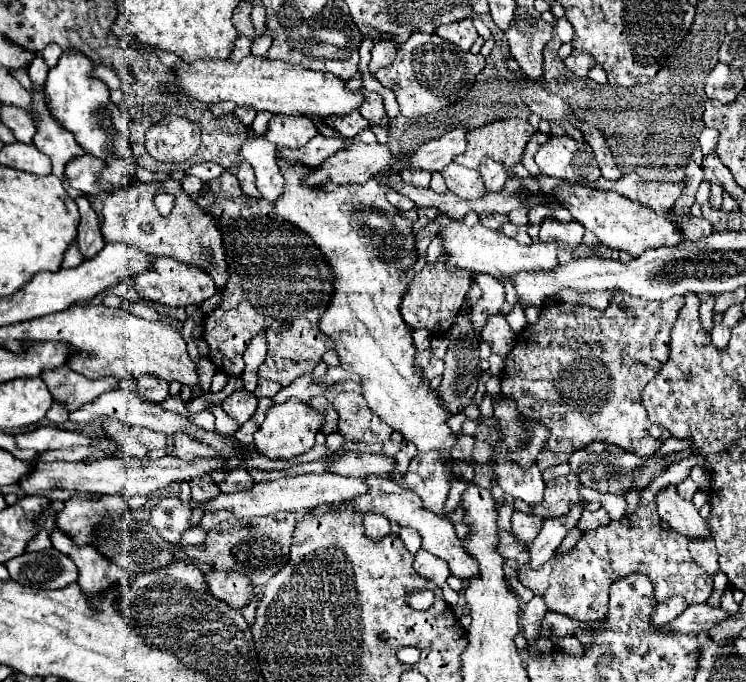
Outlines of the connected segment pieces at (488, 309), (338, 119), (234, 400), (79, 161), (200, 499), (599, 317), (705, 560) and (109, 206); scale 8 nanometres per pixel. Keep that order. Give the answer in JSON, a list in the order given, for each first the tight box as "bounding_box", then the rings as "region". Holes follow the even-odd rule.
[{"bounding_box":[470,274,506,336],"region":[[[478,274],[476,276],[476,284],[482,288],[482,298],[472,306],[470,310],[470,316],[472,316],[472,328],[476,332],[476,336],[480,334],[480,330],[484,328],[488,316],[492,314],[498,314],[500,312],[500,306],[506,302],[504,298],[504,286],[488,276],[488,274]]]},{"bounding_box":[324,110,370,138],"region":[[[352,110],[350,114],[332,114],[332,118],[324,118],[324,122],[328,122],[328,126],[338,130],[346,138],[354,138],[360,130],[370,126],[370,122],[364,120],[358,110]]]},{"bounding_box":[222,388,258,424],"region":[[[244,388],[234,390],[224,402],[222,408],[228,412],[230,418],[234,418],[238,424],[244,424],[246,420],[252,418],[252,414],[256,412],[256,404],[258,398],[252,392],[246,392]]]},{"bounding_box":[66,154,104,196],"region":[[[82,154],[82,156],[72,158],[66,164],[66,176],[68,176],[68,182],[72,188],[92,196],[92,194],[100,192],[96,178],[102,168],[104,168],[104,164],[98,158],[92,158],[90,154]]]},{"bounding_box":[190,476,220,504],"region":[[[200,476],[200,478],[194,478],[190,482],[190,488],[192,488],[192,502],[196,504],[206,504],[208,500],[216,498],[220,494],[218,486],[210,480],[210,476]]]},{"bounding_box":[500,294,684,458],"region":[[[616,294],[604,312],[568,302],[546,304],[540,308],[540,320],[518,334],[516,346],[506,356],[500,392],[506,398],[514,398],[516,408],[524,418],[540,420],[548,426],[550,438],[546,450],[558,458],[570,456],[594,440],[608,440],[622,446],[626,452],[646,458],[670,438],[668,430],[650,424],[646,408],[642,406],[642,390],[668,360],[670,328],[680,306],[684,306],[682,296],[674,296],[666,302],[650,302],[628,294]]]},{"bounding_box":[690,542,718,576],"region":[[[690,542],[690,554],[694,562],[700,562],[700,566],[708,570],[710,576],[718,572],[718,554],[714,542]]]},{"bounding_box":[102,180,228,288],"region":[[[166,180],[166,182],[136,182],[134,186],[128,186],[124,190],[116,190],[106,196],[104,200],[104,222],[102,222],[102,236],[106,242],[132,242],[134,246],[140,246],[140,250],[154,254],[154,256],[172,256],[174,260],[180,260],[184,264],[202,266],[208,270],[208,274],[214,278],[218,288],[224,288],[228,282],[228,266],[226,266],[226,250],[222,246],[222,232],[218,228],[218,222],[210,218],[192,196],[188,196],[180,182]],[[158,192],[166,192],[174,196],[174,208],[168,216],[162,216],[154,204],[154,196]],[[202,250],[212,250],[212,264],[204,260]]]}]

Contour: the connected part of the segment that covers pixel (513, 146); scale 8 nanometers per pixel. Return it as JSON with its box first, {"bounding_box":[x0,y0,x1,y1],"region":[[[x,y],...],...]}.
{"bounding_box":[454,118,534,170],"region":[[[504,118],[484,124],[468,132],[468,150],[454,160],[466,168],[478,168],[480,160],[490,156],[502,162],[506,170],[512,170],[534,132],[534,126],[526,118]]]}

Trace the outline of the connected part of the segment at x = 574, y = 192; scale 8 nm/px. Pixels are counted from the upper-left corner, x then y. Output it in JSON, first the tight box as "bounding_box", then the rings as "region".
{"bounding_box":[556,182,684,258],"region":[[[564,182],[556,192],[556,196],[562,200],[562,206],[570,210],[574,220],[578,220],[592,234],[596,234],[604,246],[612,250],[624,250],[634,258],[648,248],[676,246],[684,238],[674,222],[668,222],[668,218],[658,216],[654,210],[648,210],[640,202],[620,196],[614,190],[604,192]]]}

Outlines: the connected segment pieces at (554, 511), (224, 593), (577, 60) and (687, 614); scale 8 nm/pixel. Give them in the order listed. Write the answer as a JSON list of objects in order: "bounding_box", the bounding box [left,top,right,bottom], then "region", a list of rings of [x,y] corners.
[{"bounding_box":[534,472,586,518],"region":[[[570,472],[568,476],[558,476],[546,484],[544,502],[540,506],[534,506],[534,514],[540,518],[552,518],[552,516],[564,516],[570,512],[570,506],[584,504],[586,500],[578,494],[580,478]]]},{"bounding_box":[204,568,258,610],"region":[[[212,568],[204,574],[204,582],[216,600],[232,606],[234,610],[242,610],[250,602],[258,600],[258,588],[242,572]]]},{"bounding_box":[564,50,596,78],"region":[[[572,50],[572,54],[568,58],[564,58],[564,64],[570,72],[574,72],[576,76],[584,78],[588,74],[588,70],[596,64],[596,60],[590,54],[584,54],[580,50]]]},{"bounding_box":[662,604,730,634],"region":[[[696,604],[696,606],[688,606],[674,622],[662,626],[668,628],[672,626],[674,630],[680,630],[684,634],[690,632],[702,632],[702,630],[710,630],[712,626],[720,624],[722,620],[726,620],[730,614],[722,608],[712,608],[708,604]]]}]

